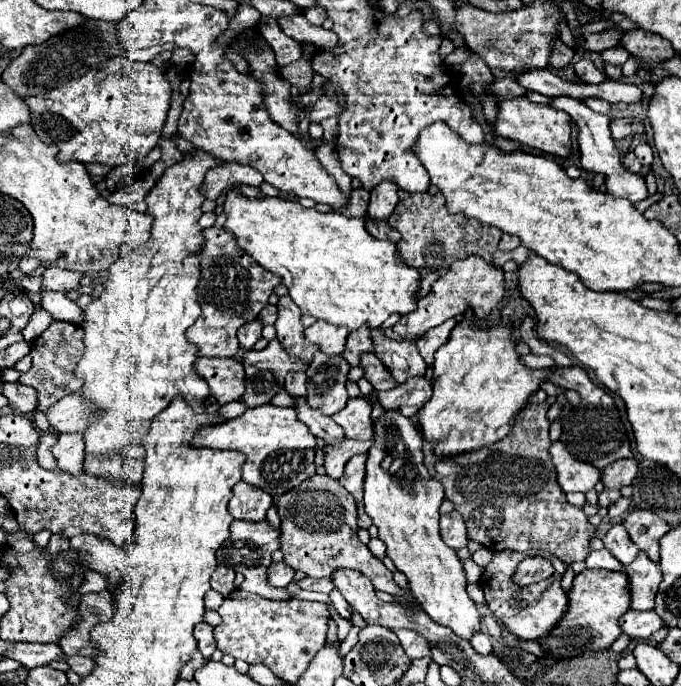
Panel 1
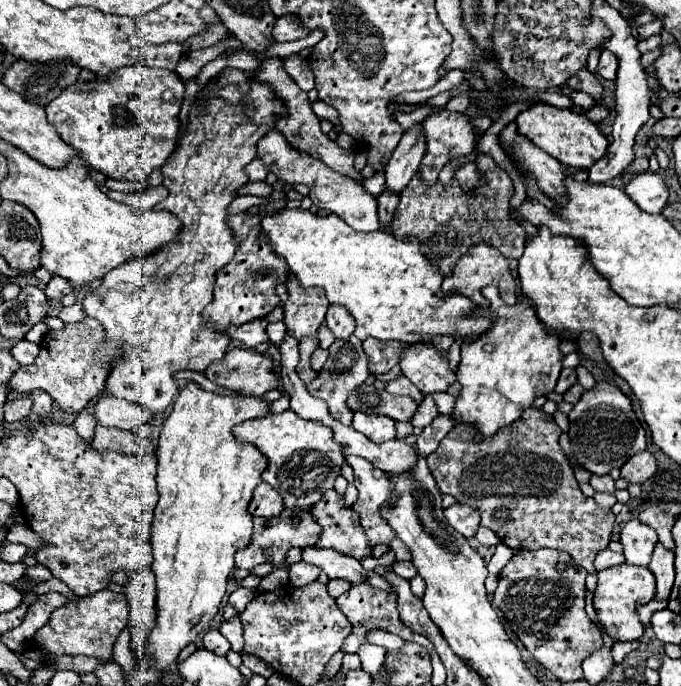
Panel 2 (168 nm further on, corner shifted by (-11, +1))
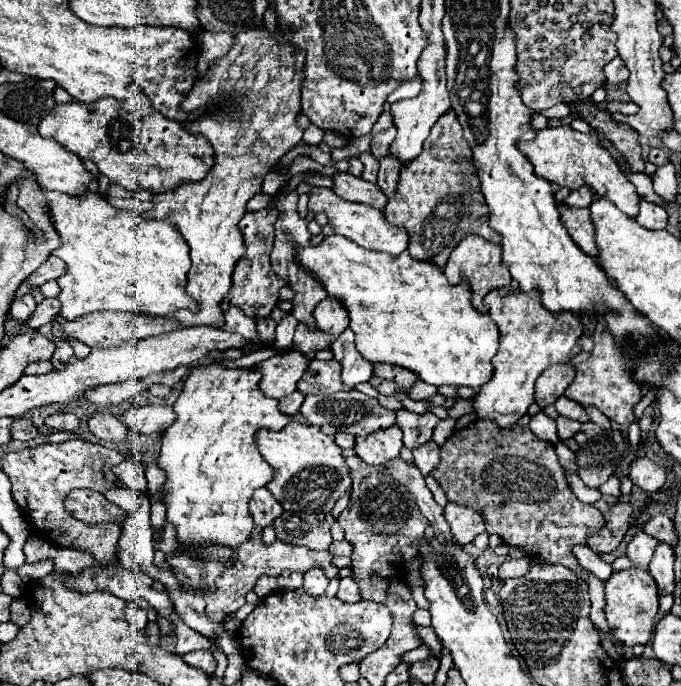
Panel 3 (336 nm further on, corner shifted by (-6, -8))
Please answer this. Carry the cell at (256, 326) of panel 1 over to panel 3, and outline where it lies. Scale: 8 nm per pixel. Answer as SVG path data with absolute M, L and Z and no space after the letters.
M231 307L229 311L225 311L223 317L225 317L225 323L223 323L225 331L241 333L243 337L255 337L257 335L257 331L255 331L255 319L247 317L241 309Z

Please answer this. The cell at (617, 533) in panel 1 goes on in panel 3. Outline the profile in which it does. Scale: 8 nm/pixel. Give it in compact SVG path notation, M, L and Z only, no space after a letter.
M639 531L639 533L633 537L633 541L629 543L629 547L627 547L627 557L629 557L631 561L635 561L635 565L637 565L639 569L647 569L649 563L651 563L651 559L653 559L653 553L655 553L655 547L657 547L657 545L659 545L659 541L655 541L655 539L649 537L647 533Z

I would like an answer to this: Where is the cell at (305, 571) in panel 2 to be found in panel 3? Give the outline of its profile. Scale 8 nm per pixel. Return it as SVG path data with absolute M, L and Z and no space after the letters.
M309 569L305 573L305 583L303 583L303 589L309 593L309 595L323 595L325 589L329 585L329 579L325 577L325 573L321 569Z

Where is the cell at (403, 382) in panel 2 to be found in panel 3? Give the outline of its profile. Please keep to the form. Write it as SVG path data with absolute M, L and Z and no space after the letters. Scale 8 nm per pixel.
M407 409L397 411L397 425L403 431L403 443L407 449L415 449L433 437L433 429L437 427L439 419L433 413L415 415Z

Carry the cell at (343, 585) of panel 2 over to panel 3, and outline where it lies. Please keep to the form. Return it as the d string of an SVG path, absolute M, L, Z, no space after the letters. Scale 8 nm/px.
M349 577L341 579L341 583L339 583L339 591L337 591L337 597L339 597L341 601L345 601L345 603L357 603L357 601L361 601L357 583L355 583L353 579L349 579Z

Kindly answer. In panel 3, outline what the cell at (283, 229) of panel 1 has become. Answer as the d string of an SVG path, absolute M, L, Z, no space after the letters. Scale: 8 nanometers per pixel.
M331 235L317 247L297 251L301 267L321 279L331 297L339 297L351 317L351 331L355 333L357 351L371 363L391 363L413 371L421 381L441 387L473 387L479 389L491 379L491 359L499 349L499 329L489 313L481 313L471 303L471 287L461 281L451 285L443 271L429 261L413 259L407 251L399 257L379 251L367 251L347 237Z

